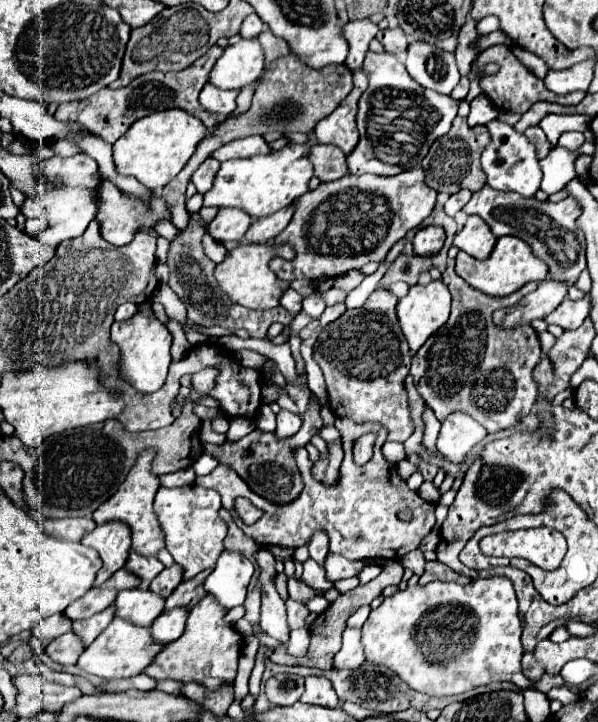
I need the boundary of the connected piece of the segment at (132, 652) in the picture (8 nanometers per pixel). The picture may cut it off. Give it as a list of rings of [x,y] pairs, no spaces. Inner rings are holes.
[[[116,617],[94,641],[92,645],[88,645],[84,649],[84,653],[80,655],[78,659],[78,667],[84,669],[86,673],[92,673],[92,675],[98,675],[102,679],[128,679],[128,677],[134,677],[134,675],[140,675],[144,673],[144,669],[154,661],[154,657],[158,655],[158,651],[162,651],[162,643],[156,643],[156,639],[152,637],[150,633],[150,627],[138,627],[134,623],[126,623],[126,619],[122,617]]]

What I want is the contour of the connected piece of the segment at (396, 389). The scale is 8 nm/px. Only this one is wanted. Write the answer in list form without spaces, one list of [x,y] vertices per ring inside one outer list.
[[[376,289],[368,301],[360,309],[348,309],[342,317],[320,331],[318,343],[314,347],[314,359],[324,371],[324,379],[328,385],[328,399],[332,413],[338,417],[350,417],[356,423],[376,421],[388,429],[388,441],[404,443],[414,433],[414,423],[408,409],[408,395],[404,389],[404,379],[410,371],[410,347],[400,331],[396,319],[396,303],[386,289]]]

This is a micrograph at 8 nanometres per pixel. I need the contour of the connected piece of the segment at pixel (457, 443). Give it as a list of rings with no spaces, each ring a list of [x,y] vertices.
[[[450,413],[442,421],[436,441],[438,451],[452,463],[462,463],[466,453],[486,437],[486,429],[466,413]]]

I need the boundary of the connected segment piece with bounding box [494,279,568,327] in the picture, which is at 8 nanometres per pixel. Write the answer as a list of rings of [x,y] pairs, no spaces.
[[[544,279],[540,281],[538,289],[526,295],[518,305],[496,311],[494,323],[500,327],[514,327],[520,323],[530,323],[532,319],[544,319],[562,303],[566,293],[568,293],[566,283]]]

